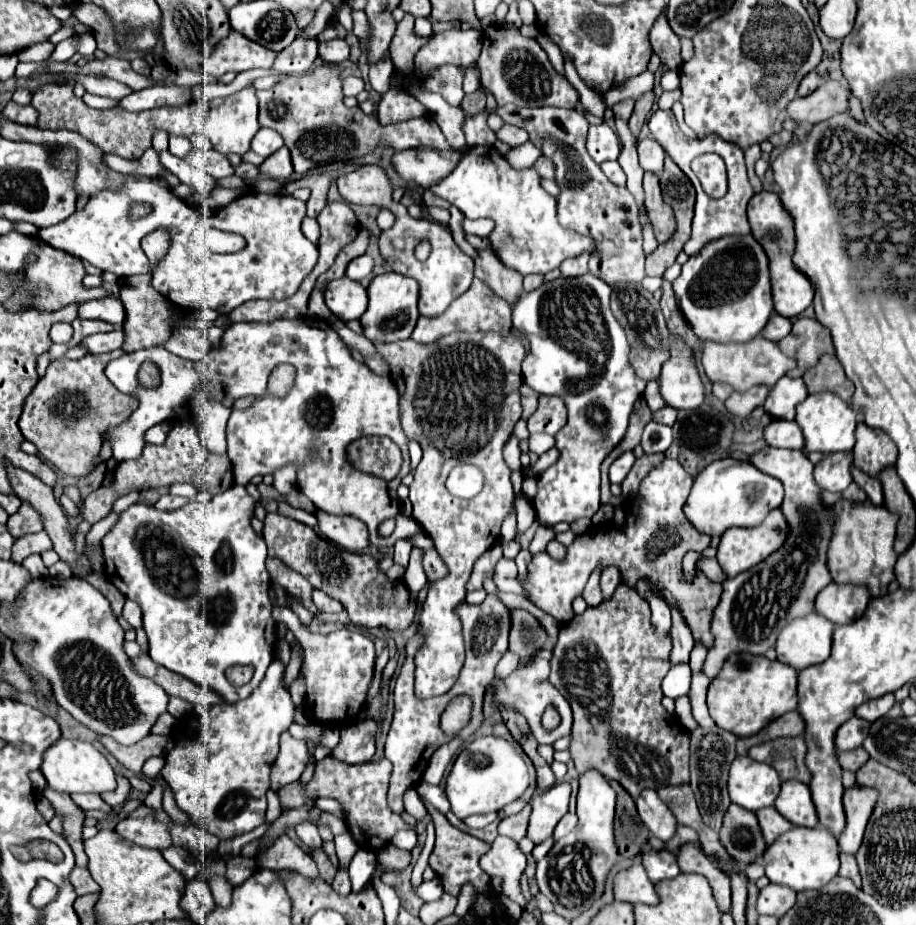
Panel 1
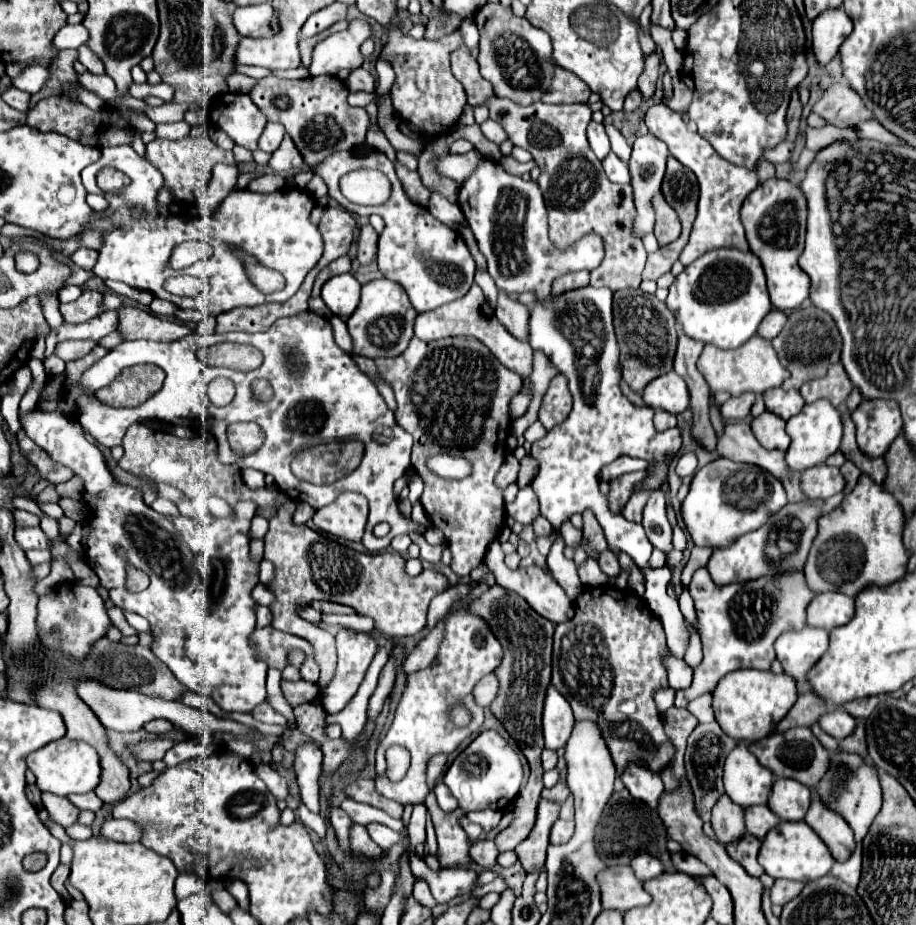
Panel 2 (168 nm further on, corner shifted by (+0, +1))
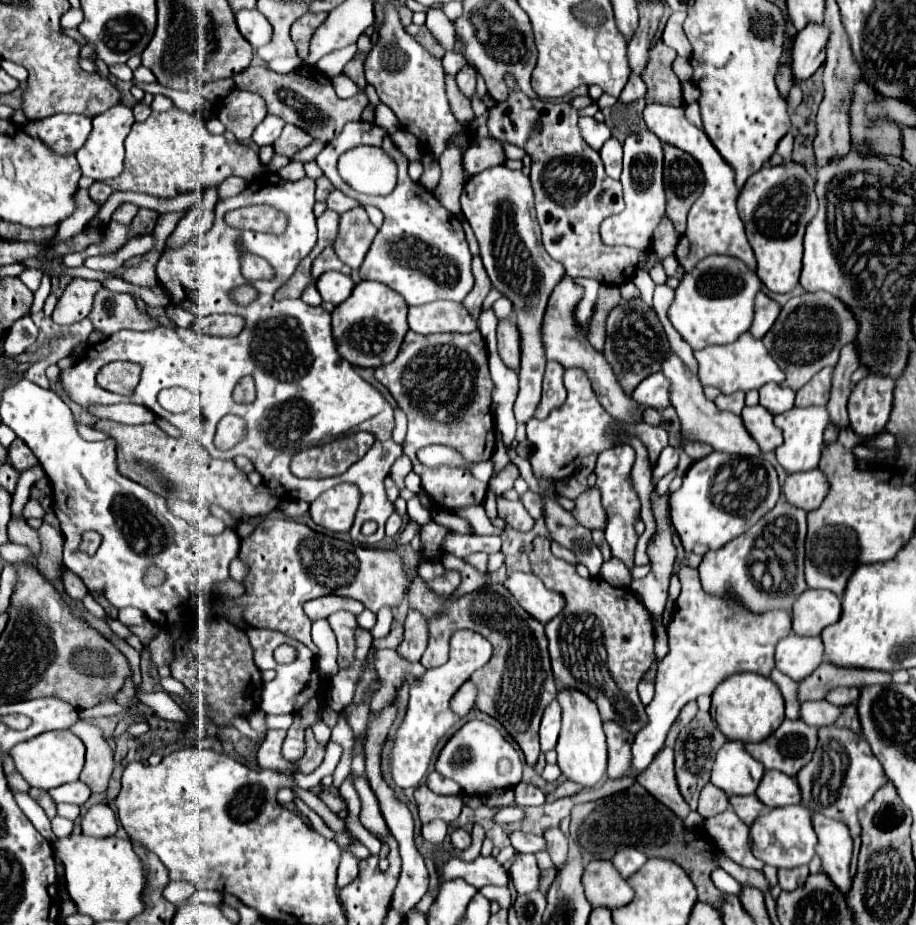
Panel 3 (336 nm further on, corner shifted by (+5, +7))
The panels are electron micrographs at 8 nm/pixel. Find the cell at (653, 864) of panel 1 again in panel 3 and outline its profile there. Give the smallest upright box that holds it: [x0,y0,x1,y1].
[612,847,648,877]

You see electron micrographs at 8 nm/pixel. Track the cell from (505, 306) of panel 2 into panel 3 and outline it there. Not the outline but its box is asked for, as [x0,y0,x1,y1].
[498,319,520,369]

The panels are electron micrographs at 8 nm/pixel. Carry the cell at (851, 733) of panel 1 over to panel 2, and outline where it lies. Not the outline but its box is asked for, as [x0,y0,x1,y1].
[819,709,855,739]

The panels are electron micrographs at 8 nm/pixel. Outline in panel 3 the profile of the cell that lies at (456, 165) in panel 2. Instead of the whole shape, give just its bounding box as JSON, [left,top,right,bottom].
[462,137,504,175]

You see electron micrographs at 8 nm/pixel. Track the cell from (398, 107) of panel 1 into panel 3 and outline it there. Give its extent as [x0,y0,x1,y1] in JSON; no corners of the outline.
[364,1,466,157]

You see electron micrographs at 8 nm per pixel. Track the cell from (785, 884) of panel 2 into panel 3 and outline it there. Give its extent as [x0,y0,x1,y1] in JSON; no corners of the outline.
[778,867,808,891]

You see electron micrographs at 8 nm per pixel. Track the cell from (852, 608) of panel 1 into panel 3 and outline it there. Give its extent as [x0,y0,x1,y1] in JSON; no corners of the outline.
[792,589,842,635]

